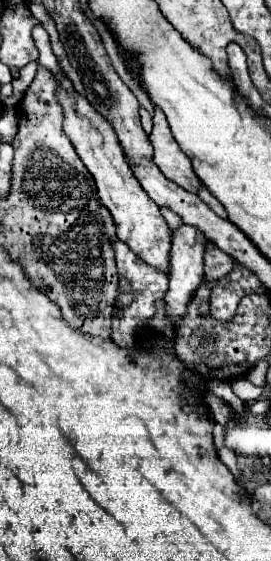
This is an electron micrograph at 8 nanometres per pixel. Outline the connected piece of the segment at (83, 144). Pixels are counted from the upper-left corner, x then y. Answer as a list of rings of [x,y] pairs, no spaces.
[[[59,87],[59,103],[63,105],[63,113],[65,113],[63,129],[69,135],[71,143],[75,145],[77,155],[93,175],[101,203],[111,211],[117,225],[119,241],[127,243],[129,249],[153,269],[169,273],[171,229],[167,227],[161,215],[161,209],[147,197],[137,177],[133,175],[131,167],[127,165],[125,153],[119,145],[119,139],[115,137],[115,131],[111,129],[111,125],[107,125],[107,121],[103,121],[103,117],[99,117],[99,113],[95,113],[95,109],[91,109],[89,101],[79,93],[71,97]]]

